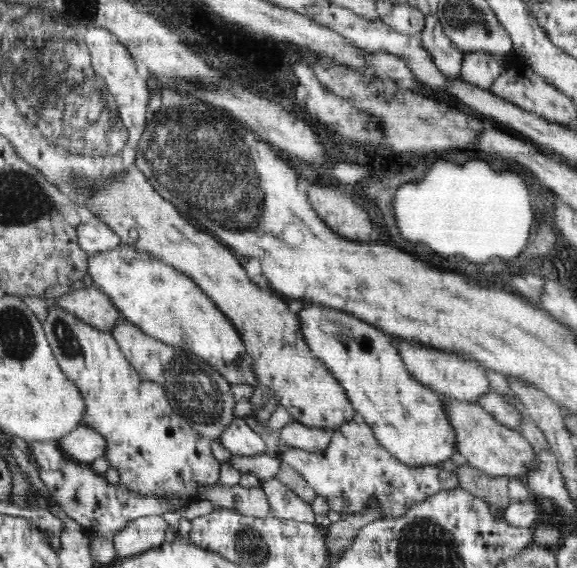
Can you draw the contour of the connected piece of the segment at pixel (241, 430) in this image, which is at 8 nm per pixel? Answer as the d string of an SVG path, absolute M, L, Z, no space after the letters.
M235 417L217 439L231 454L240 457L251 457L265 452L265 441L261 433L253 431L241 417Z

